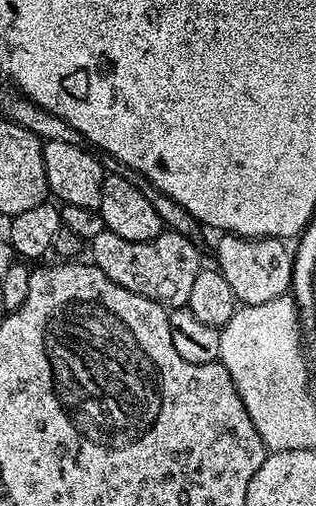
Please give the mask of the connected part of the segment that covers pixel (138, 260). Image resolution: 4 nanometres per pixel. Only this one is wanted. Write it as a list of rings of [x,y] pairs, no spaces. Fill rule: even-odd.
[[[104,230],[89,241],[89,260],[101,270],[101,274],[117,282],[117,286],[125,286],[125,290],[133,290],[133,294],[141,294],[170,310],[182,308],[189,302],[193,281],[201,267],[194,243],[192,237],[170,230],[164,230],[157,238],[145,242],[133,242],[121,238],[121,234]]]

